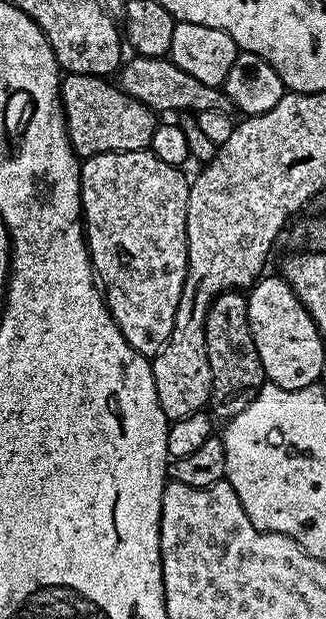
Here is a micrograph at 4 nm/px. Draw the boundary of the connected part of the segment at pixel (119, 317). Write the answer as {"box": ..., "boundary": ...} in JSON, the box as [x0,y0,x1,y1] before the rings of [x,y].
{"box":[79,149,189,356],"boundary":[[[150,149],[145,150],[111,150],[108,154],[95,154],[92,158],[82,159],[79,167],[79,179],[81,180],[81,200],[83,201],[83,224],[85,227],[85,237],[87,240],[87,251],[91,254],[91,267],[95,270],[95,277],[102,289],[103,297],[107,300],[107,307],[113,316],[113,320],[117,324],[117,328],[121,328],[121,336],[125,336],[125,340],[137,352],[148,356],[154,356],[161,352],[161,348],[169,340],[169,336],[173,332],[173,320],[177,320],[177,304],[181,300],[181,288],[185,284],[185,276],[187,275],[187,205],[189,204],[189,185],[188,175],[183,175],[184,171],[177,166],[165,164],[165,160],[157,160],[157,156],[151,153]]]}

